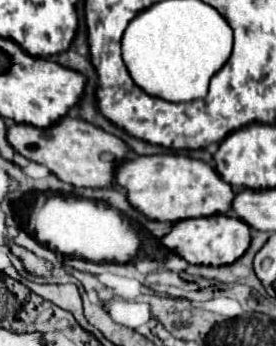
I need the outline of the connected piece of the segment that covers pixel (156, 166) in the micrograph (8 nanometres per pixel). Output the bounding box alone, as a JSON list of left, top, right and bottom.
[115,155,235,223]

